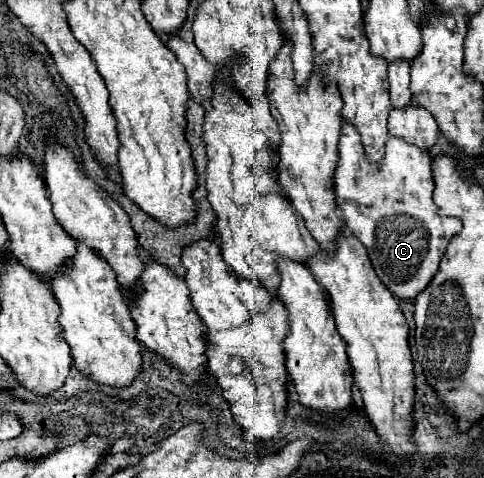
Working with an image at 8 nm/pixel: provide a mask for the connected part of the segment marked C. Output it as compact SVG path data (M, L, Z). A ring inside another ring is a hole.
M419 104L391 108L389 132L385 158L381 162L371 162L363 152L359 132L353 124L343 120L339 138L339 164L333 186L345 226L367 248L377 276L397 298L409 302L419 292L423 292L423 288L435 276L447 242L461 230L461 220L453 216L441 216L439 206L433 202L433 158L425 150L435 144L439 128L431 112L423 110Z

